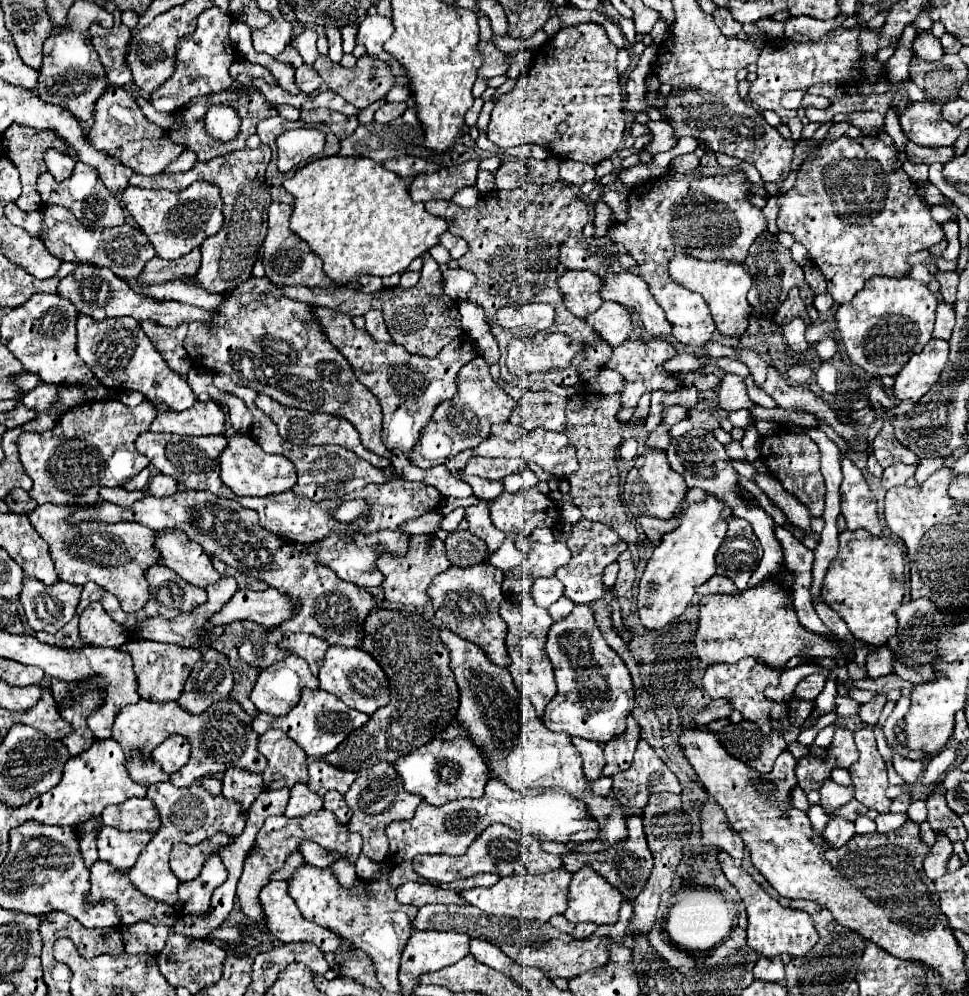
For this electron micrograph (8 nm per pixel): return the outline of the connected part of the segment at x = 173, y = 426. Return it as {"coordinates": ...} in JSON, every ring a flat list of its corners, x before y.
{"coordinates":[[212,400,196,402,192,408,188,408,184,412,158,414,154,418,150,430,152,432,174,432,174,434,182,434,182,436,224,434,226,414]]}

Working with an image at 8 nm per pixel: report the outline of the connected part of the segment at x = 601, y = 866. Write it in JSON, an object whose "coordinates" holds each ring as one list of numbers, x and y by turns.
{"coordinates":[[628,816,628,838,624,838,624,842,616,842,616,846,602,850,602,852,594,852,594,854,578,854,578,852,568,852,566,856,562,856,562,866,568,872,576,872,582,866,592,866,604,880,608,880,612,886,616,886,626,898,636,898,638,892,644,888,648,874,652,870,652,854,648,850,646,844,646,836,644,836,644,826,642,826,642,816]]}

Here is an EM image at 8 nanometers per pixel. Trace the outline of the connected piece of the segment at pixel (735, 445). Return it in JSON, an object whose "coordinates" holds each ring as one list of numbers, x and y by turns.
{"coordinates":[[730,442,730,444,726,446,726,452,728,452,728,456,730,456,732,460,736,460,736,462,744,462,744,464,748,464,748,460,746,460,746,456,744,456,744,450,742,450,742,446,740,446,740,442]]}

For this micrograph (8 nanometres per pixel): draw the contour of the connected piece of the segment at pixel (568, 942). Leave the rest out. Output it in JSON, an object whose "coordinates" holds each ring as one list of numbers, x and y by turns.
{"coordinates":[[622,900,620,906,620,920,614,926,600,926,596,934,584,938,584,940,576,940,560,930,556,930,550,924,542,924,542,922,524,922,524,920,516,920,516,918,504,918,504,916,486,916,482,910,466,904,466,906,424,906,418,910,416,918,414,918,414,928,416,930,440,930,440,932,464,932,470,938,480,938,480,940,488,940,500,948,504,948,504,952,524,964,524,966,536,966,540,968,550,980,562,976,562,978,576,978,582,972,588,972,592,968,604,966,608,962,608,944,610,940,604,940,604,936,612,936,612,938,620,938,628,928,628,920,632,916,632,900]]}

